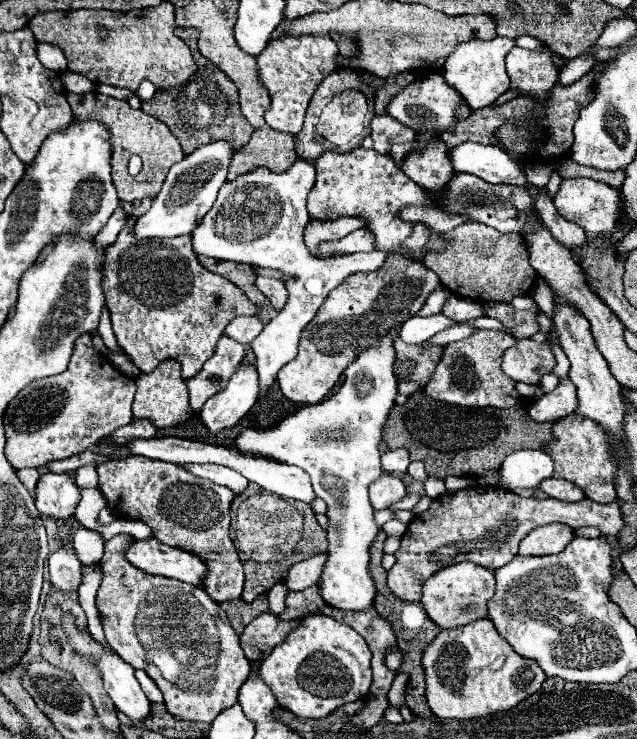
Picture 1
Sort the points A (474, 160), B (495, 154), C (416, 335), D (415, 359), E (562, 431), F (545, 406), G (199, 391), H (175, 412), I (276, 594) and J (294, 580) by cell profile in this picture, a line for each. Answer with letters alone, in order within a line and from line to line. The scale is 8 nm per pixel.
A B
C
D
E
F
G
H
I
J

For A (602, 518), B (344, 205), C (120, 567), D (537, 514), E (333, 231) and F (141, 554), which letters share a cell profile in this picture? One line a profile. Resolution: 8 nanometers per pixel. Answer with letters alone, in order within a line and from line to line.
A D
B
C
E
F

